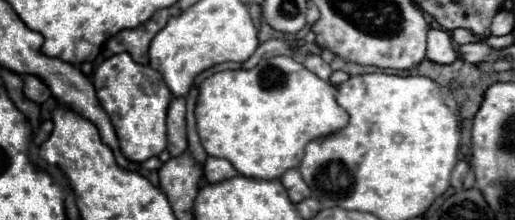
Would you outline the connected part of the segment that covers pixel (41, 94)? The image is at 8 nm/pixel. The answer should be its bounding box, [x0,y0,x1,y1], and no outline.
[24,75,50,103]

